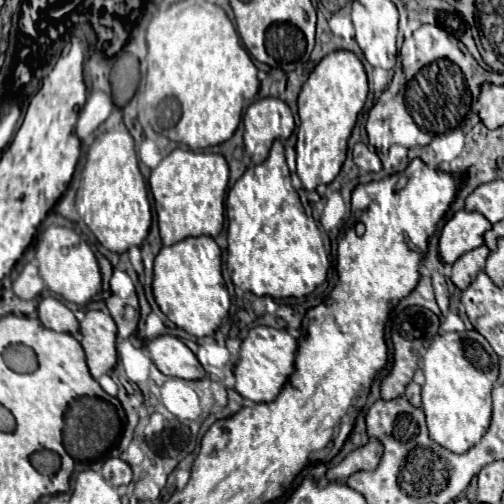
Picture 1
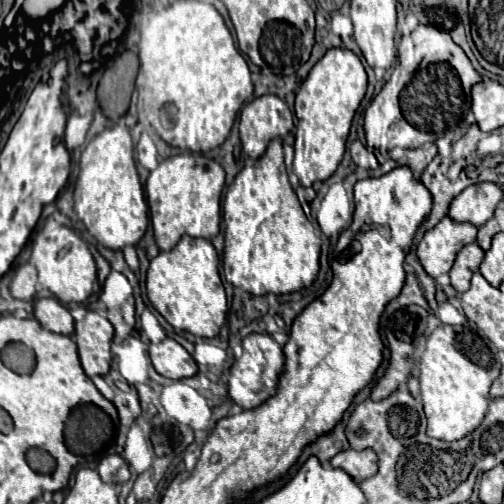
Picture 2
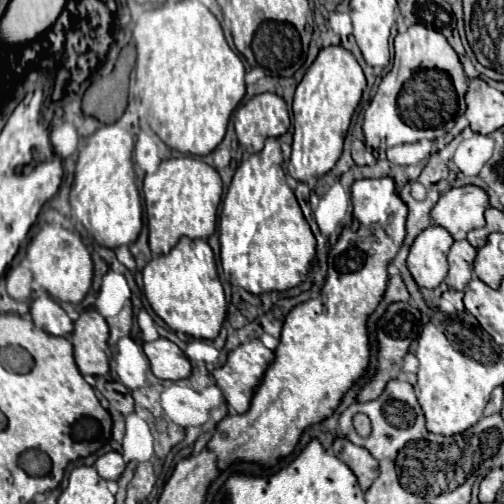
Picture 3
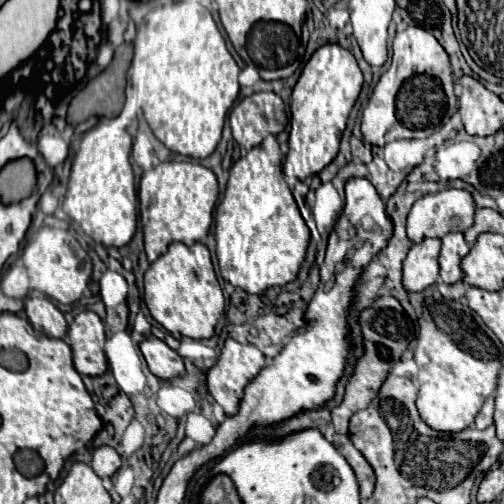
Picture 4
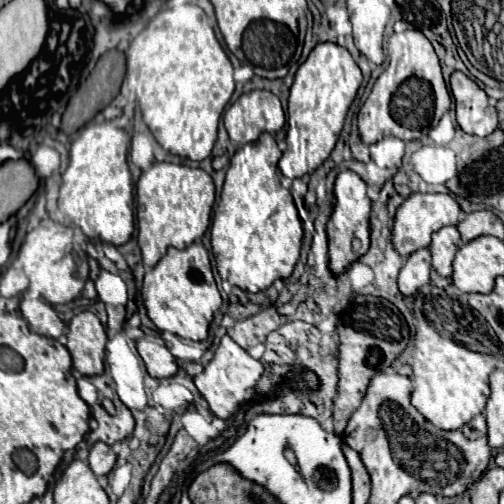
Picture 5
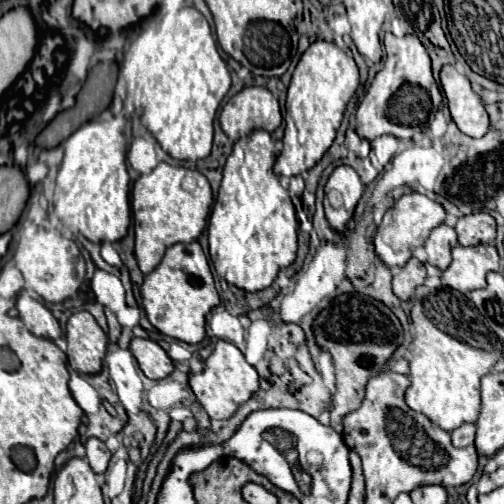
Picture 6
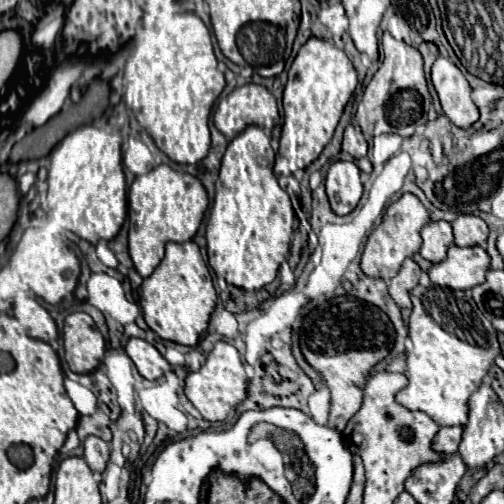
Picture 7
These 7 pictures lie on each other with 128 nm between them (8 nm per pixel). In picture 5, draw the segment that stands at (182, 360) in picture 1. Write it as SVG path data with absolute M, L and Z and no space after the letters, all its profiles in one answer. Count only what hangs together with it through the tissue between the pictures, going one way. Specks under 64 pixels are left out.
M138 340L136 348L152 378L170 378L178 372L178 362L164 344L156 344L152 340Z

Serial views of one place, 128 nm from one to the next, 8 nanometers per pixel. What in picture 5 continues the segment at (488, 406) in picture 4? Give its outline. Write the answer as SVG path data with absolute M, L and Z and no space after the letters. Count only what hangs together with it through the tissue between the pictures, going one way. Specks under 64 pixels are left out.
M478 414L476 418L472 418L472 420L462 428L462 432L464 432L470 440L484 436L484 434L488 432L488 428L486 428L486 420L484 420L484 414Z

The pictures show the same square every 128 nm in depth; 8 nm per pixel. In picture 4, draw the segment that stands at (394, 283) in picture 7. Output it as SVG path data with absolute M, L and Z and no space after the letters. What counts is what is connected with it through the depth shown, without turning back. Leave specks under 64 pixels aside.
M424 238L420 244L414 244L404 260L404 274L402 274L402 282L404 288L408 292L422 292L428 286L434 286L440 278L440 264L438 264L438 256L440 256L440 238Z

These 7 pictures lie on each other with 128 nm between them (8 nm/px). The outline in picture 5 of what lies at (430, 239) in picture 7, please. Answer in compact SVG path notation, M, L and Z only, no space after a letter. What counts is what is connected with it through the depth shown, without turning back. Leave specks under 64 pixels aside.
M446 226L432 236L432 244L430 244L432 266L442 278L452 276L452 260L458 248L460 248L460 234L456 226Z

